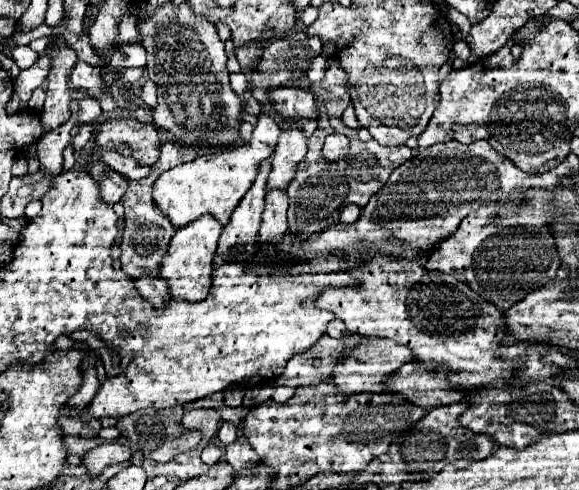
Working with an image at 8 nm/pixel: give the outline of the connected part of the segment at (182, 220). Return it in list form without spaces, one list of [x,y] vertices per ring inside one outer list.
[[[261,114],[251,138],[243,146],[215,152],[209,156],[199,156],[193,162],[179,164],[163,172],[153,186],[153,200],[157,208],[163,210],[163,214],[169,216],[171,224],[177,228],[183,228],[185,224],[197,220],[203,214],[213,214],[221,224],[227,224],[237,204],[255,182],[261,162],[273,154],[277,138],[277,122],[269,114]]]

